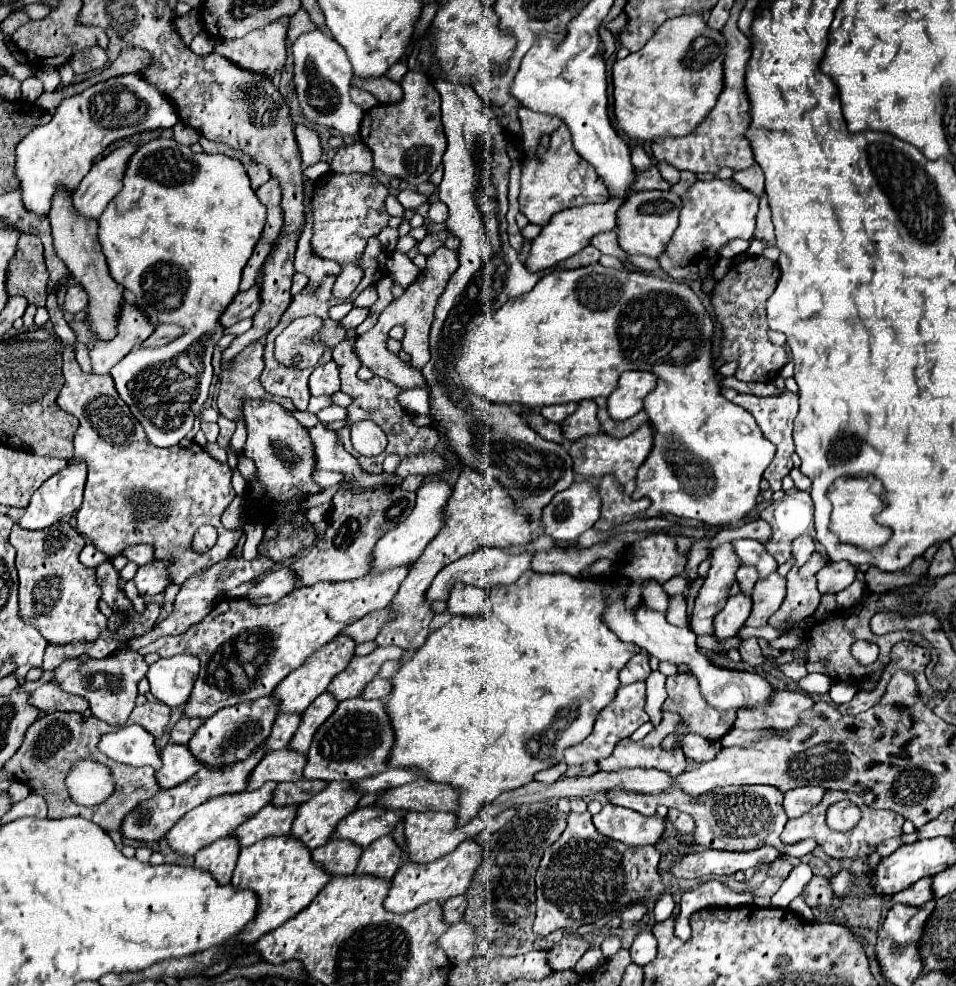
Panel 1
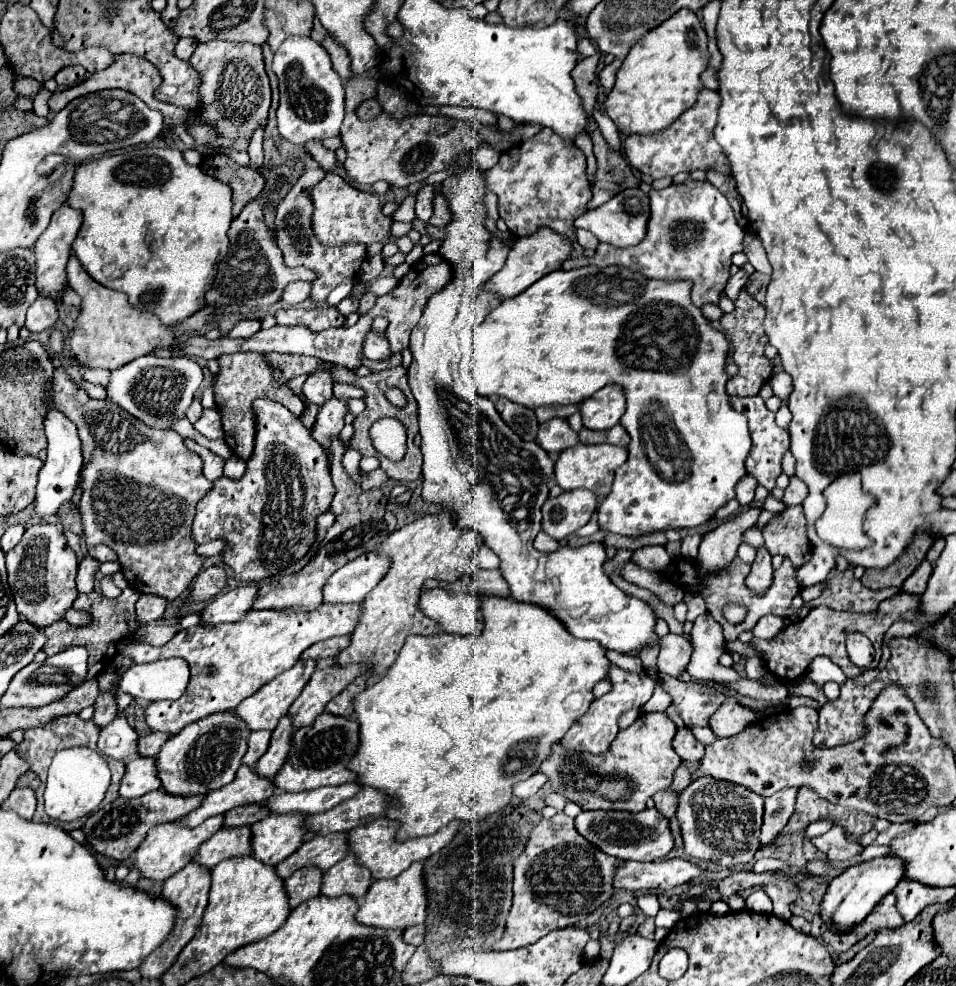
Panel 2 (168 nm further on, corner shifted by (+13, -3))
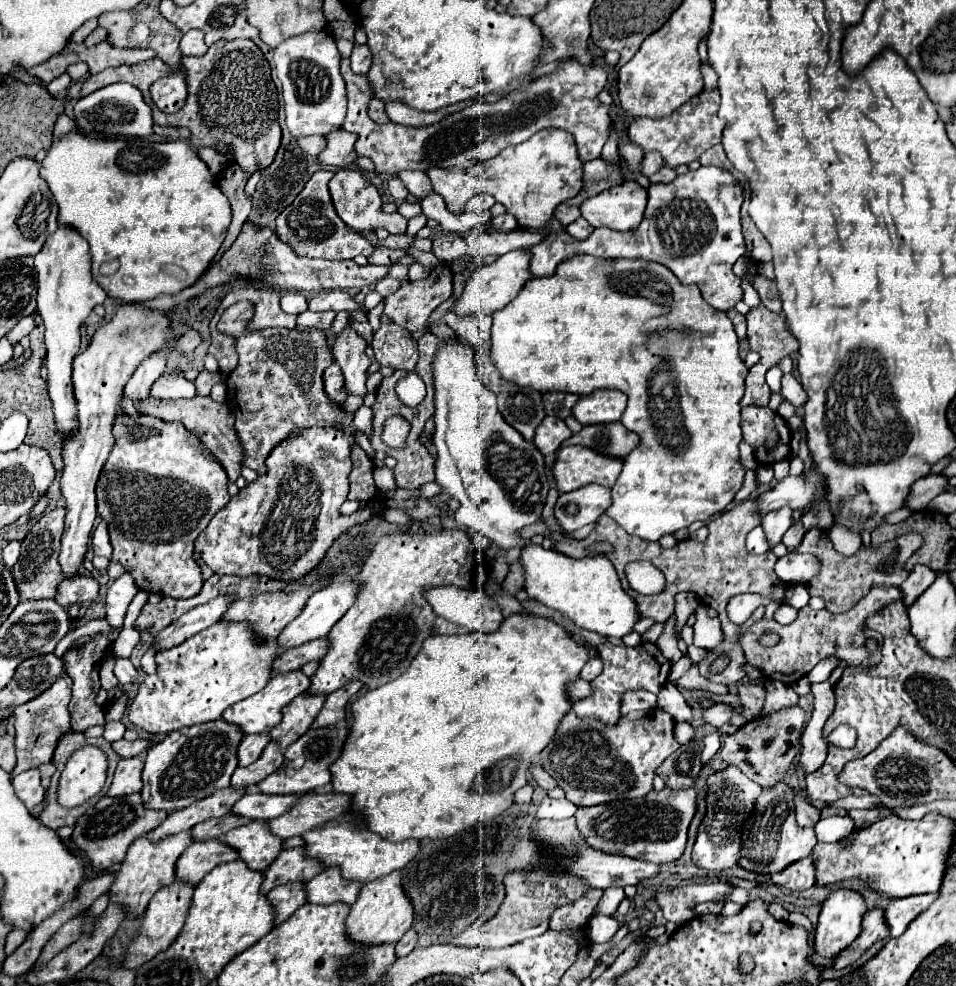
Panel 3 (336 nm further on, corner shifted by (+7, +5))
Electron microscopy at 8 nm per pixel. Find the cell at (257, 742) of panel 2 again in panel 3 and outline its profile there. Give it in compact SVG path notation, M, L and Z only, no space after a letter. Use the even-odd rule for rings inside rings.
M268 734L262 736L244 736L238 748L238 764L240 766L248 766L252 764L256 758L260 758L262 750L266 748L266 744L270 742Z

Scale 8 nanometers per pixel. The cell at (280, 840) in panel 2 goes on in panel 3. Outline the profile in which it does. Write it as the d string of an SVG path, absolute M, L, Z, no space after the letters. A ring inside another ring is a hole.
M252 820L246 826L226 832L220 840L236 848L240 858L252 870L260 872L264 872L272 864L272 860L278 858L284 844L284 838L270 832L268 820Z

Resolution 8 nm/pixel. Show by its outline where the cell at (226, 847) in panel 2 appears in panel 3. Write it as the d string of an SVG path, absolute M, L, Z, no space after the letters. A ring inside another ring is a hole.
M194 840L176 864L176 876L190 884L198 884L214 866L236 858L238 852L222 844L222 840Z

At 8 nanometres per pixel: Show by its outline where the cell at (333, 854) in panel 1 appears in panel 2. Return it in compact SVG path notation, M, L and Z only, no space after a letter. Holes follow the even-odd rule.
M300 868L300 872L294 872L288 880L284 880L284 890L288 896L290 910L300 906L308 898L318 896L320 880L322 872L316 872L316 868Z

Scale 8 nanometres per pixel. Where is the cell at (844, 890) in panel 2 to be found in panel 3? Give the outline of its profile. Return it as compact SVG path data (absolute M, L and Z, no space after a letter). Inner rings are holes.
M838 888L832 890L832 894L824 900L822 904L822 912L820 912L820 920L816 926L816 938L814 938L814 962L820 966L832 966L834 956L846 948L860 932L860 924L862 918L866 916L866 902L864 896L856 890L848 890L848 888Z

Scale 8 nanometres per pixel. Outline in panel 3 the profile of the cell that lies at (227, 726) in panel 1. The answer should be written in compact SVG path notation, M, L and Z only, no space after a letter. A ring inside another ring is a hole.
M214 720L210 724L194 724L194 728L180 728L178 732L170 732L162 742L154 744L148 750L146 756L146 766L142 772L142 780L144 780L144 788L142 788L142 798L144 798L144 806L152 808L152 810L166 810L166 812L174 812L180 808L190 806L196 800L202 800L210 794L214 794L220 788L230 786L230 778L234 774L234 770L238 768L238 746L242 742L242 732L240 728L234 728L234 724L226 724L226 720Z

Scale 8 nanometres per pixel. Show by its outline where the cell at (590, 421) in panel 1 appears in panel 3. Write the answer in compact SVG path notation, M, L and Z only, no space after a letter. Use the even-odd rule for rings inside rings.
M546 416L542 420L542 424L536 428L536 436L534 436L534 444L538 446L538 450L548 456L552 452L556 452L556 448L568 440L572 436L572 430L566 426L566 422L562 418L556 416Z

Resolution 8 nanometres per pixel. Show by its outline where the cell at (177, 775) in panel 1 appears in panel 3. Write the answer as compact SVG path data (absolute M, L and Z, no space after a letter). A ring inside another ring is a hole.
M140 756L120 760L114 772L114 780L108 790L108 796L124 796L124 794L140 792L142 790L142 768L144 768L144 760Z

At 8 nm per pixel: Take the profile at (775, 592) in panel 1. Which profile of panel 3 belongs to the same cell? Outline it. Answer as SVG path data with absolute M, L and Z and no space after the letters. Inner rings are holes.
M778 508L778 510L772 510L768 512L764 518L762 518L762 528L766 532L766 540L770 544L770 550L780 544L782 540L782 534L788 530L788 526L792 524L792 510L790 508Z

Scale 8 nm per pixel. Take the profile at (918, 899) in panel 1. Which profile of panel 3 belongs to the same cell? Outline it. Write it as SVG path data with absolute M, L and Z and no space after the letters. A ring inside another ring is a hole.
M874 908L866 914L862 920L862 932L858 938L846 946L836 958L834 958L834 968L844 968L852 964L856 958L860 958L876 940L888 938L890 930L886 928L886 918L884 918L884 908Z

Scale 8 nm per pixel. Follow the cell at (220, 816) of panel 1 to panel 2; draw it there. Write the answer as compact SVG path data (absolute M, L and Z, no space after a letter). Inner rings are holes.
M212 816L196 828L184 828L184 826L180 826L180 822L158 824L156 828L152 828L148 832L148 836L144 838L144 844L140 844L134 850L134 854L132 854L134 868L140 870L142 878L156 880L156 882L168 880L170 876L174 876L180 868L184 868L192 860L192 856L196 854L196 850L200 848L200 844L204 840L208 840L210 836L214 836L220 830L220 820L224 820L224 818L222 816Z

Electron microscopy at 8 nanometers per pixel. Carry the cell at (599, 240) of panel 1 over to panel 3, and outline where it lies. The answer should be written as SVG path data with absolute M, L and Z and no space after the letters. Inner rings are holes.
M578 218L578 220L574 220L572 224L568 224L568 228L566 228L568 232L570 232L570 236L574 236L576 240L586 240L586 236L590 236L590 232L594 230L584 218Z

